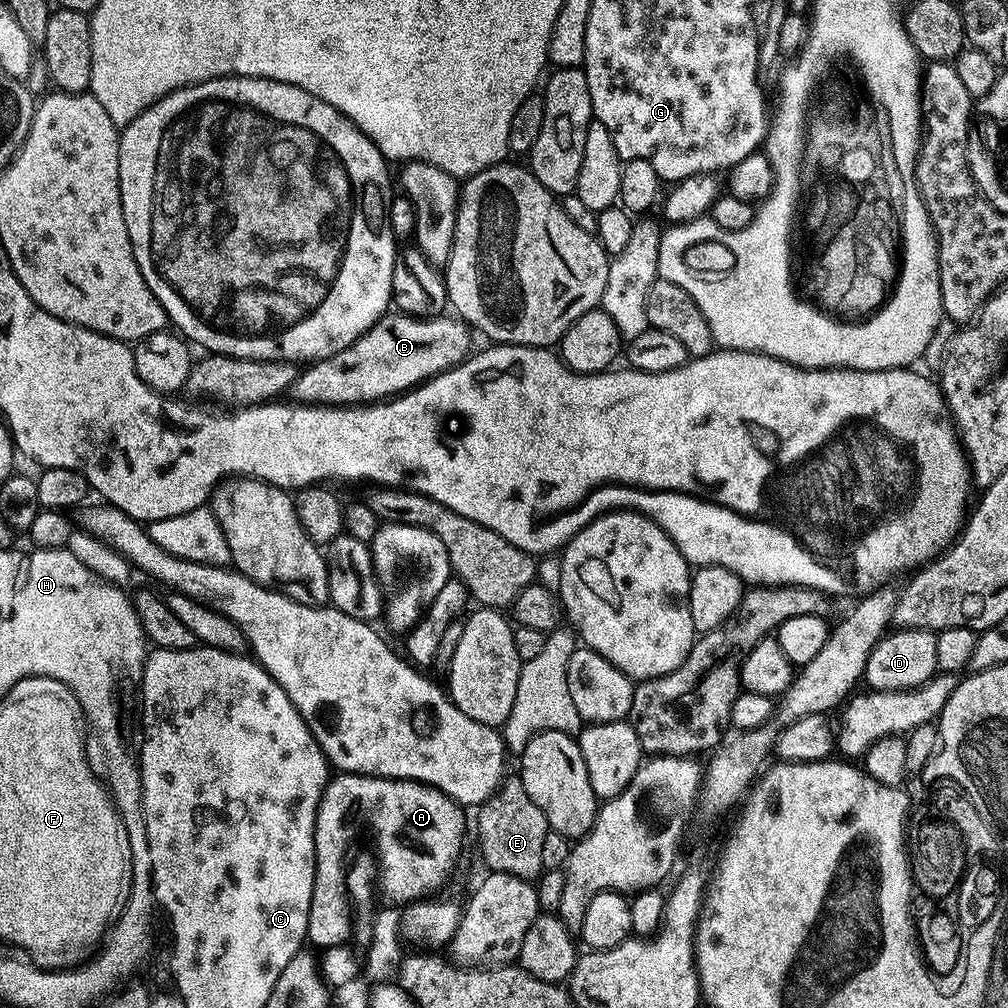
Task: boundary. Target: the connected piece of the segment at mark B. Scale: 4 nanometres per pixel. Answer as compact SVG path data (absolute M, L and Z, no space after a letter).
M385 314L376 323L362 332L357 340L346 350L334 353L333 356L324 356L315 362L309 363L308 368L299 373L290 385L290 393L297 405L300 406L360 406L365 402L380 402L385 398L403 394L433 376L447 372L458 364L464 363L469 355L468 332L470 328L465 321L459 318L440 320L444 318L413 318L407 314Z

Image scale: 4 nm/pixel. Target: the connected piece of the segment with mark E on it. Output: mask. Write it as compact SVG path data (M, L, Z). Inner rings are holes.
M512 774L500 789L497 787L479 805L478 811L476 828L480 831L480 852L489 864L487 867L494 872L508 872L523 880L535 881L542 872L542 842L550 829L542 810L526 794L519 775Z

